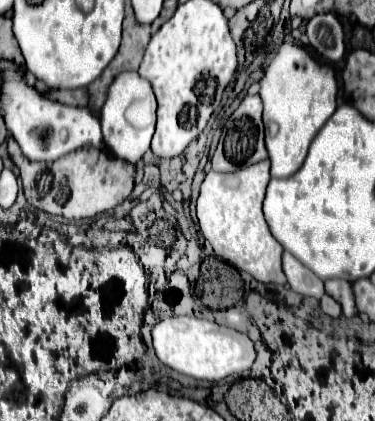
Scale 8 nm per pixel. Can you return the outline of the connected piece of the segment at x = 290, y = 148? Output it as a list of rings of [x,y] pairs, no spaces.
[[[283,44],[261,78],[259,94],[265,104],[263,122],[271,176],[289,178],[301,168],[311,140],[337,108],[337,80],[333,68],[321,66],[295,44]]]

